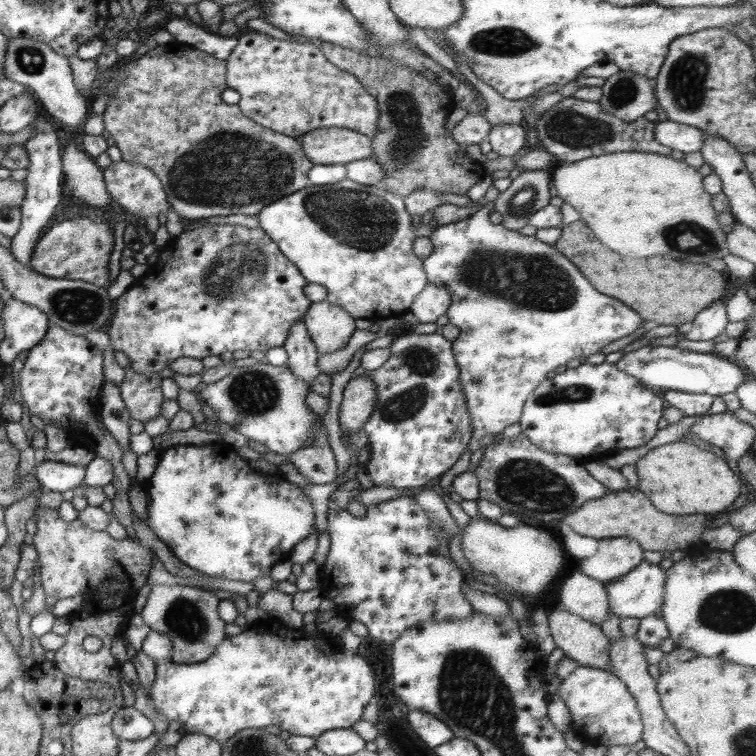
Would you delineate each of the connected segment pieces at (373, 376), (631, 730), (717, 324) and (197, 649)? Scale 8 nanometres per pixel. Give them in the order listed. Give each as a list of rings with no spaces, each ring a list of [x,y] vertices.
[[[435,332],[406,333],[393,339],[388,349],[388,361],[377,370],[365,374],[374,382],[378,397],[369,420],[361,428],[369,450],[369,462],[364,469],[373,485],[422,488],[429,480],[441,477],[453,466],[465,451],[471,436],[470,418],[458,385],[459,369],[451,350],[451,343]]]
[[[578,667],[569,677],[560,680],[557,694],[570,711],[572,731],[585,744],[609,747],[641,741],[643,726],[637,704],[623,682],[609,671]]]
[[[725,297],[718,298],[709,308],[701,310],[691,322],[693,326],[686,328],[683,336],[687,340],[714,340],[715,336],[724,332],[729,321],[725,312]]]
[[[151,584],[139,616],[149,626],[150,630],[160,632],[171,640],[172,649],[168,657],[171,662],[175,664],[196,664],[213,655],[217,646],[226,637],[223,633],[226,622],[219,618],[216,609],[218,602],[219,600],[213,595],[213,591],[197,589],[197,587],[189,585]]]

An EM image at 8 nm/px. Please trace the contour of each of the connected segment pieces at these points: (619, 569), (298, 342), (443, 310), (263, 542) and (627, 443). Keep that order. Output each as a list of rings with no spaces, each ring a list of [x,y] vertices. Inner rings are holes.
[[[625,537],[603,538],[593,556],[583,558],[574,569],[600,583],[615,582],[643,561],[638,542]]]
[[[302,319],[291,324],[282,347],[286,352],[285,364],[289,370],[306,382],[310,391],[313,390],[312,380],[321,373],[316,365],[319,354]]]
[[[427,282],[408,311],[417,319],[417,324],[435,323],[439,316],[447,313],[449,303],[449,293],[442,286]]]
[[[222,440],[218,441],[216,446],[211,445],[192,445],[184,444],[170,446],[159,451],[157,466],[155,466],[152,476],[143,484],[147,503],[147,523],[148,529],[155,538],[158,538],[168,551],[178,558],[185,566],[188,566],[194,571],[202,572],[207,576],[216,576],[227,578],[227,580],[237,580],[237,582],[253,582],[259,576],[269,576],[271,568],[277,562],[284,562],[290,558],[291,549],[304,538],[307,538],[315,528],[315,514],[313,506],[308,496],[305,496],[301,491],[301,487],[295,483],[287,481],[285,477],[279,474],[264,475],[249,469],[249,463],[246,458],[241,458],[236,454],[236,450],[232,449]]]
[[[612,362],[583,363],[545,379],[525,399],[518,420],[521,433],[540,450],[579,462],[598,462],[653,438],[665,402]]]

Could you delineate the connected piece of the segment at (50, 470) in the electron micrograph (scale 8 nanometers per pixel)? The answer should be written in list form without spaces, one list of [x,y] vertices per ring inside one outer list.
[[[39,459],[33,470],[35,483],[43,490],[60,493],[67,490],[77,491],[77,486],[83,482],[84,474],[81,466]]]

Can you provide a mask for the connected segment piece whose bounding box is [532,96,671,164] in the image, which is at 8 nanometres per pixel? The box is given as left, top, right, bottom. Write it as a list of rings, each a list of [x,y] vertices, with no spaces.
[[[569,96],[544,110],[532,127],[542,149],[556,156],[558,164],[566,164],[617,151],[668,155],[671,150],[655,142],[655,123],[643,116],[636,118],[633,122],[623,122],[603,112],[598,102],[587,102]]]

